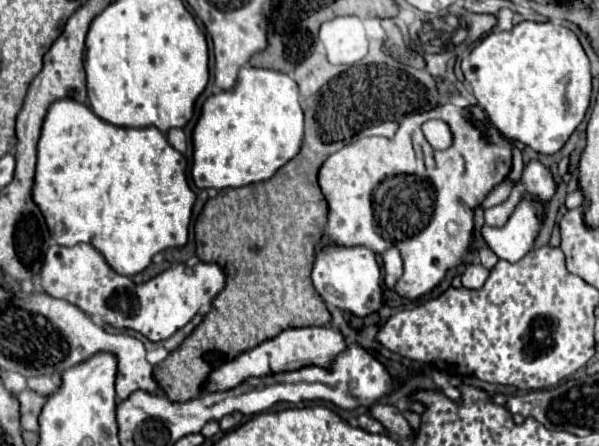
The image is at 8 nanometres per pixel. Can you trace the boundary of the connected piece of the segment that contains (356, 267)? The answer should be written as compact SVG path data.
M328 245L316 255L312 267L312 283L320 297L338 307L340 311L348 311L356 317L368 317L378 313L382 307L382 275L376 261L376 255L366 247L336 247Z

